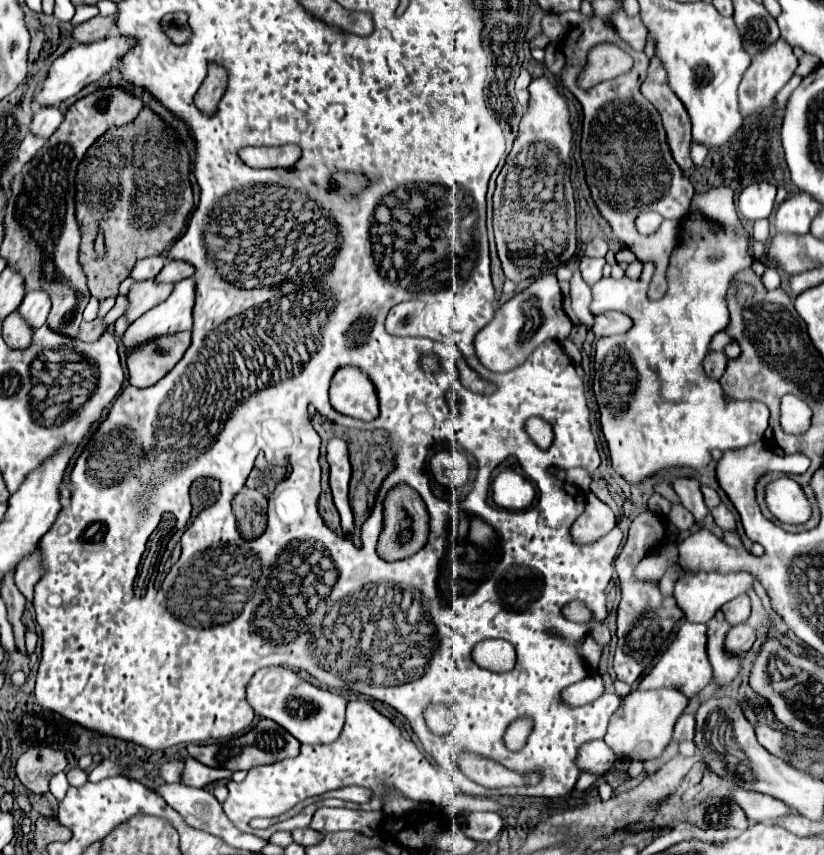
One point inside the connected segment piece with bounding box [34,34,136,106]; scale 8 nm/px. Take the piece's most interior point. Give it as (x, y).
(83, 64)

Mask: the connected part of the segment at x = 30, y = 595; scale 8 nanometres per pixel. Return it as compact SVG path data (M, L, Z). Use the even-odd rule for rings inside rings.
M36 550L32 556L28 556L26 560L20 562L20 566L16 568L16 576L14 576L18 590L24 594L24 598L28 602L34 600L34 586L40 580L40 576L42 576L42 572L40 572L40 552Z

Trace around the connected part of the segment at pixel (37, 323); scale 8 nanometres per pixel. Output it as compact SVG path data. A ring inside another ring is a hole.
M36 290L36 292L26 292L22 304L18 306L18 312L28 320L32 328L40 328L42 324L46 324L50 306L52 306L50 296L46 292Z

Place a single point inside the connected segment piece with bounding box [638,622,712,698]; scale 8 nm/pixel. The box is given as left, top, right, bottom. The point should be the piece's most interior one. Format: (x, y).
(684, 665)

